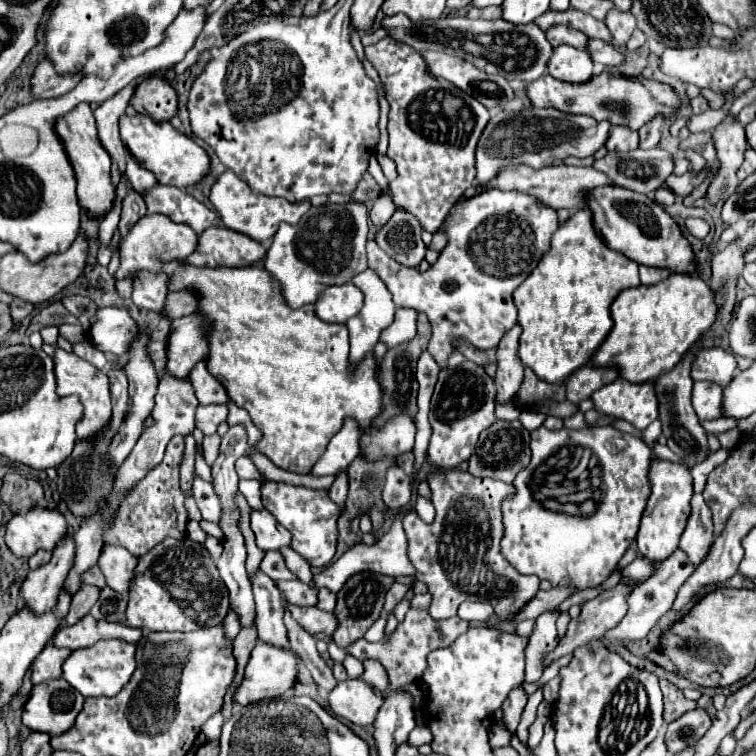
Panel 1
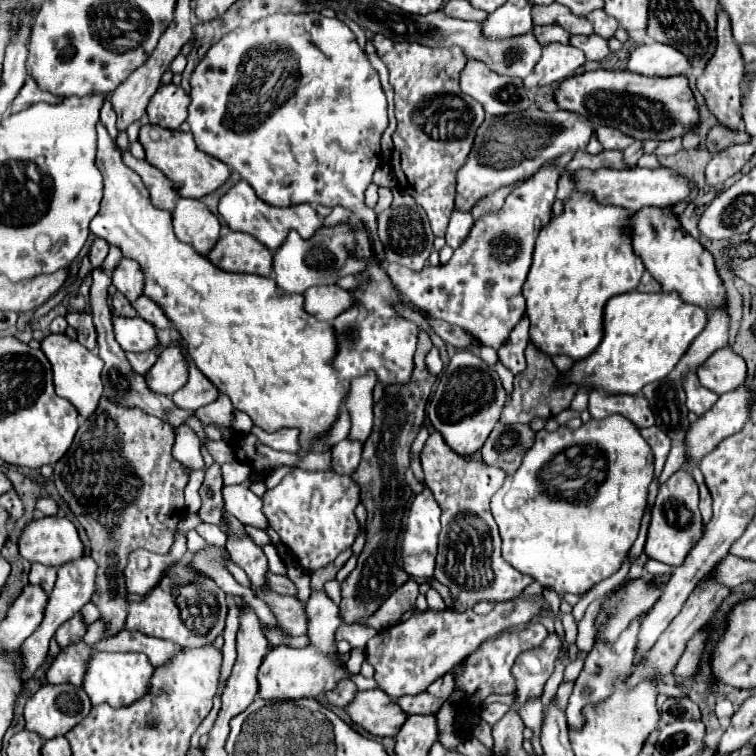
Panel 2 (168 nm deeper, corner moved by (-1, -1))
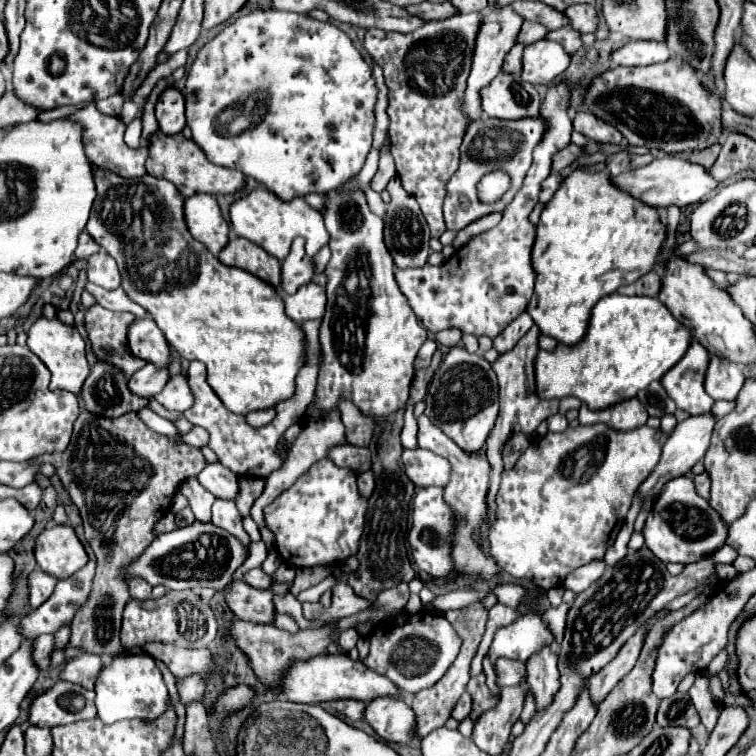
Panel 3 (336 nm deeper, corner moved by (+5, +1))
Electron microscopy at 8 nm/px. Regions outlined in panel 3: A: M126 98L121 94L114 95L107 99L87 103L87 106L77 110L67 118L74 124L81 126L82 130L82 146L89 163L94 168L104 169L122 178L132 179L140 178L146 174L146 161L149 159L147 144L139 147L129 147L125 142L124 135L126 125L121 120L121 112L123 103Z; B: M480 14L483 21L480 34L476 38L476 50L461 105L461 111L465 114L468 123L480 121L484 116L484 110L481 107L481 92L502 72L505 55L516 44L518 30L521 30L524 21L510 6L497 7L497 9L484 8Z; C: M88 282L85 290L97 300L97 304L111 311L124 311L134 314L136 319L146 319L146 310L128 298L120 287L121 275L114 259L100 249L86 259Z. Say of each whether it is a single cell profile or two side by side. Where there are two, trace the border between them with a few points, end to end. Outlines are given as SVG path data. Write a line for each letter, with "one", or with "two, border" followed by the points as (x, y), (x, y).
A: two, border (94, 102), (94, 105), (102, 113), (119, 116)
B: one
C: two, border (88, 281), (92, 281), (107, 289), (119, 287)

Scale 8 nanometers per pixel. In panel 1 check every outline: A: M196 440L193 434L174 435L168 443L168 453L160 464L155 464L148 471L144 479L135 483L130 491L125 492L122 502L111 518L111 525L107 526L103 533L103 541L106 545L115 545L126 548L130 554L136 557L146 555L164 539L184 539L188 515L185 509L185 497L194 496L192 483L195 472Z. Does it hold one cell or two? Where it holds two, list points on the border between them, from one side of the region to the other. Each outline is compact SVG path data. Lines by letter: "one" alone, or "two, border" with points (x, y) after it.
A: two, border (184, 436), (182, 459), (178, 471), (179, 490), (184, 497)

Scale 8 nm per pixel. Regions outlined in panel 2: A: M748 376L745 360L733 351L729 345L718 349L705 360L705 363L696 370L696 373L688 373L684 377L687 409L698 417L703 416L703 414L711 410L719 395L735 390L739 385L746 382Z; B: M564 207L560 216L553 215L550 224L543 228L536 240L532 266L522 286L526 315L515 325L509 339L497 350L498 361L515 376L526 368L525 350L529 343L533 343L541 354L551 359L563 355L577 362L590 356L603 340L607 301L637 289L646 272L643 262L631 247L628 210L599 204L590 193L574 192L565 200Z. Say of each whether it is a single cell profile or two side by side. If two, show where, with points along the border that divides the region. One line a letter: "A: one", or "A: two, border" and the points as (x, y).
A: two, border (696, 373), (697, 379), (705, 387), (718, 395)
B: two, border (526, 315), (529, 321), (528, 333), (530, 342)

